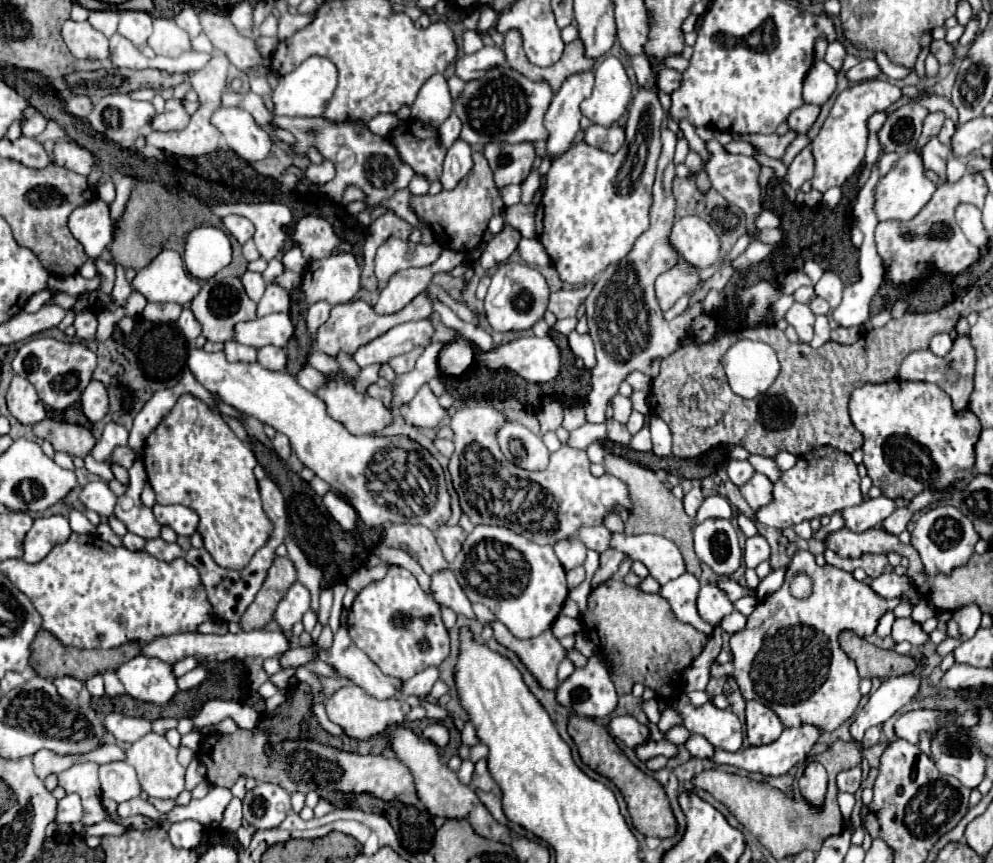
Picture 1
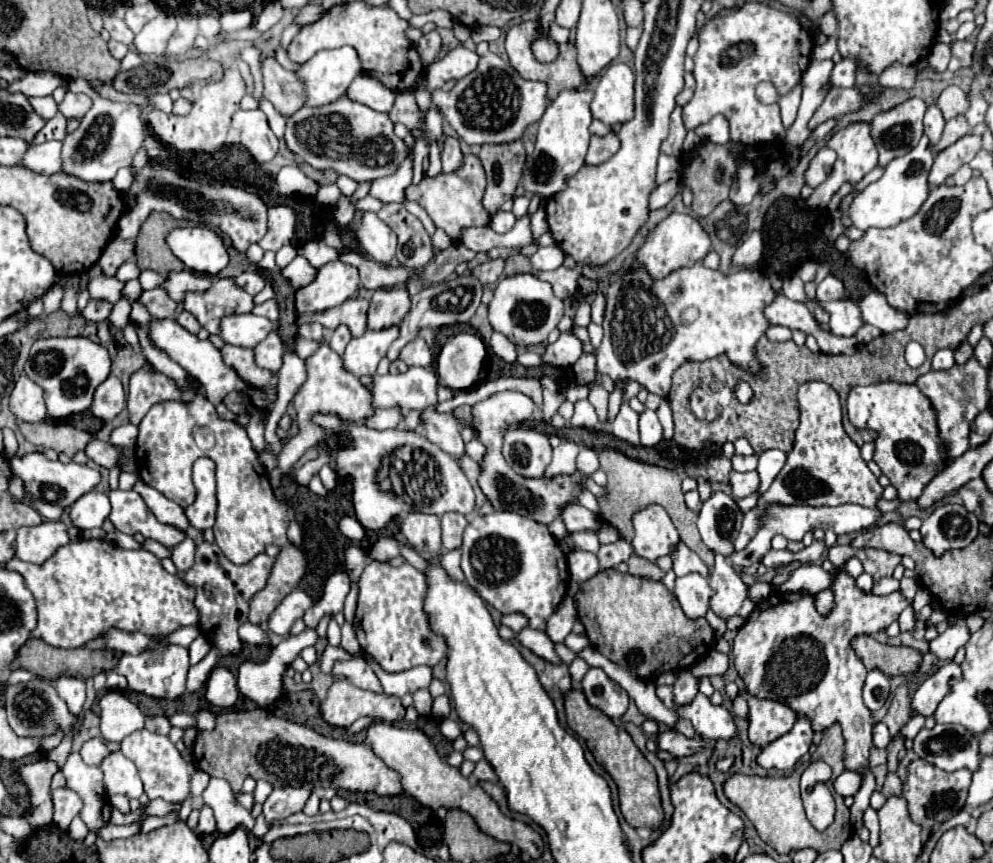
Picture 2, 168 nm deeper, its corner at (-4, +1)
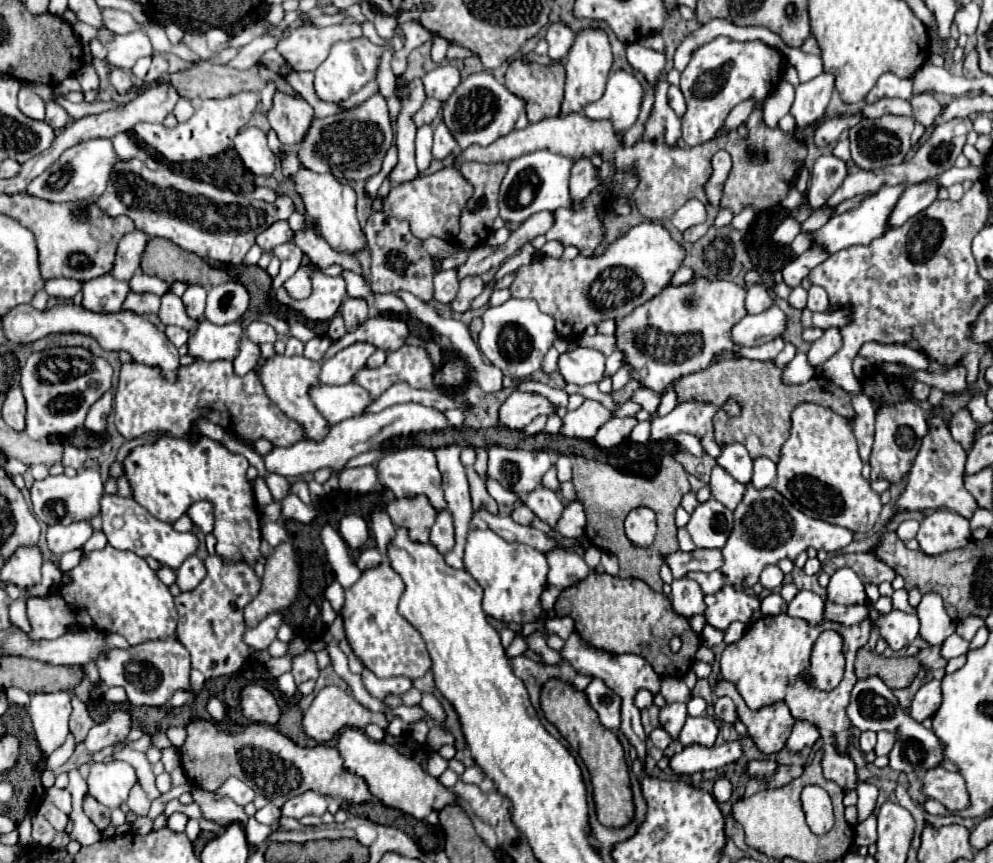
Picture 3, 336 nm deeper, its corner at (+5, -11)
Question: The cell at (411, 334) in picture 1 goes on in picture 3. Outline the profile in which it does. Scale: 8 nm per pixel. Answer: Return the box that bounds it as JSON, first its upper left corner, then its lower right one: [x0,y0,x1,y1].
[320,343,376,385]

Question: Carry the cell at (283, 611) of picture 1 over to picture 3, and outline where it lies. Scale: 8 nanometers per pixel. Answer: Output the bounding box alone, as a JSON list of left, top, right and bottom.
[244,613,284,649]

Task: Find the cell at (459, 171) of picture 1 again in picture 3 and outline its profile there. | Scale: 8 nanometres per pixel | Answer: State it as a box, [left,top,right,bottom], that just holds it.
[432,123,456,161]

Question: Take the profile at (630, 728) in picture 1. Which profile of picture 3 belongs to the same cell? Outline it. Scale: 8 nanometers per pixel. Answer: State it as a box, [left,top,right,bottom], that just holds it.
[670,741,742,775]

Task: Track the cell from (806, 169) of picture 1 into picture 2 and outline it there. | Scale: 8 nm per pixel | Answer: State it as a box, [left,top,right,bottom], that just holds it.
[805,147,837,187]

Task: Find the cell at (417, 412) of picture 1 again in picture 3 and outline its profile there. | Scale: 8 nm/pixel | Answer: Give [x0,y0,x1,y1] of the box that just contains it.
[434,445,474,569]

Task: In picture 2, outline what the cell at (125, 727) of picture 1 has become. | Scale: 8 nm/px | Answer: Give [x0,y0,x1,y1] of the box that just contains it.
[101,691,145,743]

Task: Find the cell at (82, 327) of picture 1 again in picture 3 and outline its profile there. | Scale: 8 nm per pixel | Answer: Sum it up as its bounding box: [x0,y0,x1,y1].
[82,275,130,313]

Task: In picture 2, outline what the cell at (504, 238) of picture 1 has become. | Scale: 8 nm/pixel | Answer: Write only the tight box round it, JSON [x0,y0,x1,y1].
[471,259,505,285]

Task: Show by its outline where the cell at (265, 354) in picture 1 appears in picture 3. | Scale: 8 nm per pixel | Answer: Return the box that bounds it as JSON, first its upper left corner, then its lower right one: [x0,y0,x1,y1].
[232,337,262,375]

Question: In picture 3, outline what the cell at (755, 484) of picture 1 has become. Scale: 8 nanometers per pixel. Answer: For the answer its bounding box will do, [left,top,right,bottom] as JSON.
[710,467,746,511]

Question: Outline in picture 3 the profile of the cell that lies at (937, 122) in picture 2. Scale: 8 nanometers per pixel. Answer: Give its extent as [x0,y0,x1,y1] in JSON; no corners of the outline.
[910,93,942,129]

